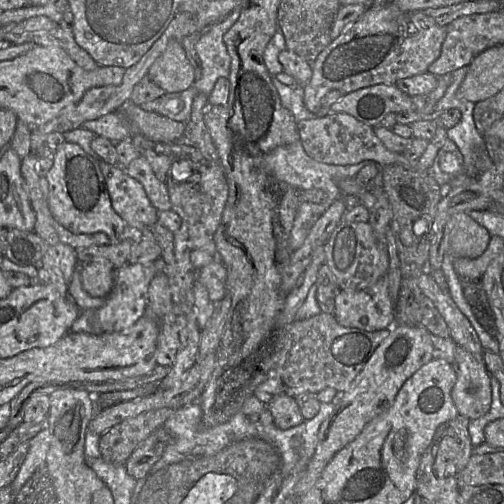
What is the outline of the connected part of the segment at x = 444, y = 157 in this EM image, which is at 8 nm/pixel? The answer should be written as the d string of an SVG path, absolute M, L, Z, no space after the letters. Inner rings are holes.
M464 66L452 72L452 83L435 106L435 114L450 108L456 108L461 112L460 121L452 128L447 129L448 139L438 151L433 164L429 169L429 173L436 180L436 182L439 183L443 190L448 189L450 182L452 182L457 176L464 174L466 170L468 170L469 173L474 173L476 158L478 158L479 153L482 153L483 150L486 149L484 138L476 128L473 118L475 103L457 97L457 90L464 80L467 70L468 67Z

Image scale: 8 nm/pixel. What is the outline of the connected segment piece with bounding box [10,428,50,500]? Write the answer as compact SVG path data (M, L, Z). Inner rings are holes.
M48 428L41 430L29 440L30 446L24 462L22 463L15 479L11 483L12 496L16 496L27 480L41 466L46 466L46 457L50 448L50 431Z

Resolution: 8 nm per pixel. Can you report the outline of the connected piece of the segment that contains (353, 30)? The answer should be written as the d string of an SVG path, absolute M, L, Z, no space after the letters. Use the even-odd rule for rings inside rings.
M393 4L368 6L359 19L329 43L313 61L311 79L302 86L304 104L310 112L314 114L330 112L329 108L323 107L323 98L331 90L341 90L347 94L377 84L396 85L401 79L428 71L428 67L440 56L446 37L446 26L437 24L432 17L420 11L410 12L411 15L403 13Z

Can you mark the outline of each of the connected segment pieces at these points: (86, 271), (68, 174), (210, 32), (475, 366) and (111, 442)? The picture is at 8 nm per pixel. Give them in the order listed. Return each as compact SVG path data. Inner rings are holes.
M102 257L83 264L81 282L85 291L92 297L107 297L114 287L114 265Z
M65 141L53 155L53 166L46 175L48 204L55 220L74 234L104 232L117 244L127 224L113 209L104 175L97 156L85 152L76 143Z
M236 7L224 20L212 25L210 28L206 28L206 30L201 33L201 37L196 44L196 51L201 61L201 76L194 82L191 87L182 92L165 93L163 96L154 101L142 104L140 106L141 109L144 111L156 112L160 115L166 116L176 121L188 122L191 117L192 104L195 96L198 93L203 93L209 97L217 80L221 77L229 77L231 58L227 51L223 38L224 34L238 20L241 12L242 7ZM171 99L177 99L180 103L182 103L182 110L177 114L171 113L169 110L166 109L166 104Z
M457 346L451 365L456 373L451 395L458 414L469 420L482 417L491 407L491 375L484 362Z
M172 408L150 410L112 426L100 435L101 458L109 463L125 464L138 445L155 429L161 427L175 410Z

